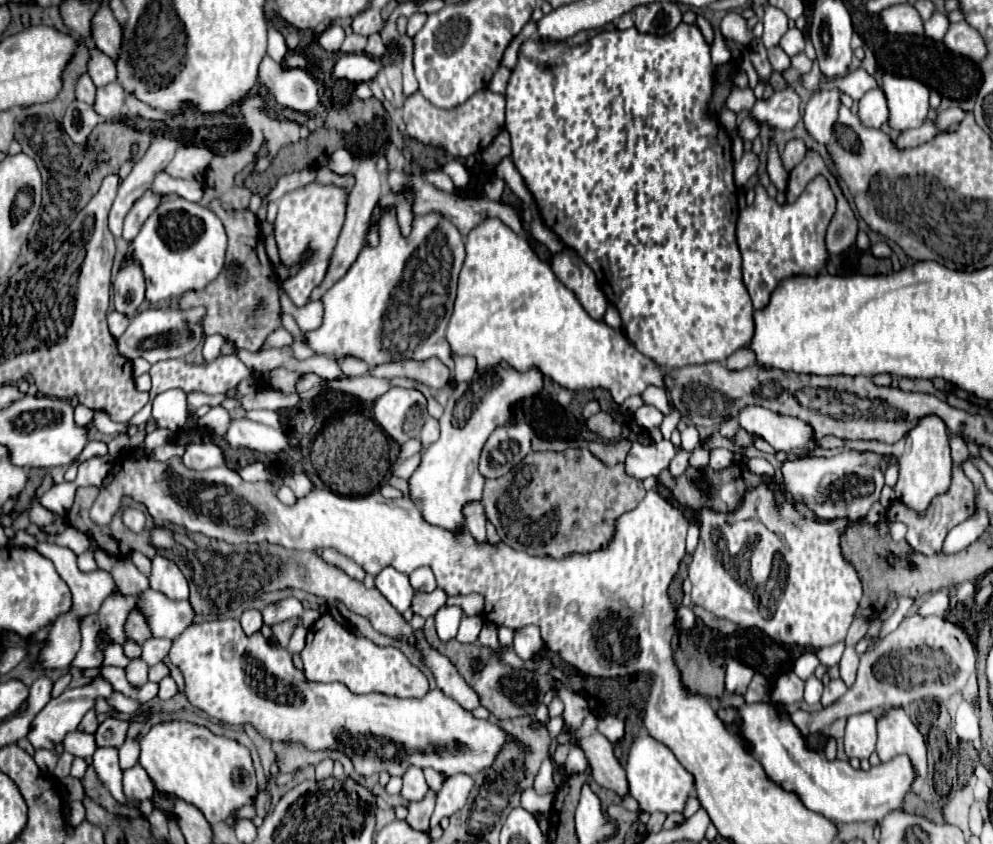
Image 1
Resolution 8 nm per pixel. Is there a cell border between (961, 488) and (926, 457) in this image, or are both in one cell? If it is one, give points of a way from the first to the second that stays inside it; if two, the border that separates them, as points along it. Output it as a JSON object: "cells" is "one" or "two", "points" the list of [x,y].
{"cells":"two","points":[[927,511],[930,503],[936,497],[946,493],[950,488],[953,466]]}

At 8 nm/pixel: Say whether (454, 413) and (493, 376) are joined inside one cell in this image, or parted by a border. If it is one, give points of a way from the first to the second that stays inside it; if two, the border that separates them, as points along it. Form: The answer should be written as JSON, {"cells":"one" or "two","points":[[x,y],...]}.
{"cells":"one","points":[[476,397]]}

